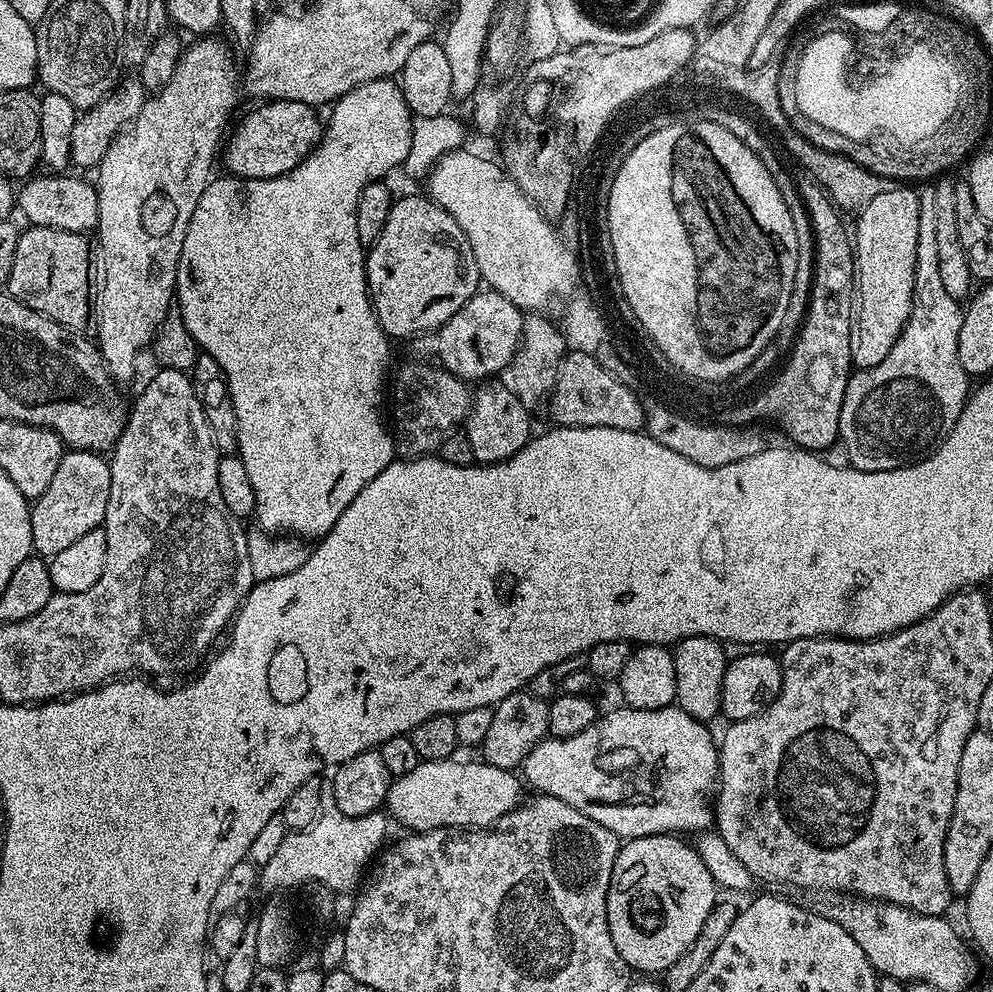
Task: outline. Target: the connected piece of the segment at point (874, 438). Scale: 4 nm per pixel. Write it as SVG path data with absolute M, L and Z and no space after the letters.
M932 186L921 187L919 193L918 246L910 318L898 342L894 342L894 350L890 350L890 354L886 354L878 366L853 371L842 398L839 441L844 444L849 455L849 465L859 472L889 472L923 460L932 449L940 445L941 440L952 433L970 395L970 377L966 370L962 370L962 362L958 362L958 330L962 330L964 321L962 304L961 301L950 298L938 271L938 242L935 238L937 228L934 218L936 190Z

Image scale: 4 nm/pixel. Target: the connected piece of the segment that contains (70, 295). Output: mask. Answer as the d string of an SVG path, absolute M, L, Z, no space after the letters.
M28 226L18 238L18 246L14 250L14 266L10 266L10 278L6 285L8 295L15 296L26 306L30 306L38 314L58 322L64 328L70 328L80 334L90 324L90 300L88 304L88 267L93 267L94 252L88 249L89 237L82 232L67 232L53 228Z

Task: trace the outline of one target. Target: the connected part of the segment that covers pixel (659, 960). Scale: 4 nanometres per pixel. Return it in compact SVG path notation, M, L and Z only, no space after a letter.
M676 834L643 836L642 838L634 838L633 840L624 840L621 843L619 852L616 854L614 870L612 871L610 886L608 887L606 910L608 911L610 938L614 938L614 946L621 958L627 962L629 969L636 971L637 968L640 972L657 972L657 974L667 972L670 966L674 966L674 962L678 962L678 958L682 958L682 954L686 954L686 950L690 950L690 946L694 946L694 938L698 938L698 934L702 934L702 926L706 922L710 910L718 903L718 896L716 896L718 885L714 882L710 870L706 870L706 862L702 862L702 858L696 853L695 847L691 843L687 844L684 840L687 839L681 838Z

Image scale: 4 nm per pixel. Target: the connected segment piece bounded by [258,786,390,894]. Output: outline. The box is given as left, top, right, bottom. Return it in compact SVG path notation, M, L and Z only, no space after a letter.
M331 787L322 790L322 810L318 819L306 830L289 831L282 838L274 858L266 862L258 872L261 889L276 894L279 888L296 888L299 884L319 886L333 894L348 892L356 884L364 863L378 848L385 847L390 820L383 811L371 812L365 816L347 816L338 810Z

